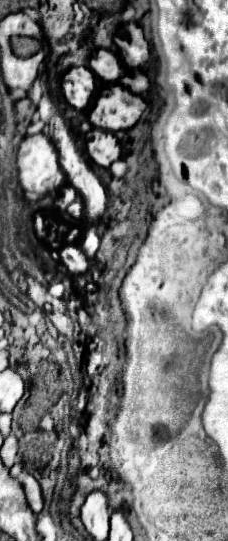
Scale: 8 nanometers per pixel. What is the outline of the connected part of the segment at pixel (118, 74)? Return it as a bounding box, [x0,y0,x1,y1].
[89,49,125,83]

